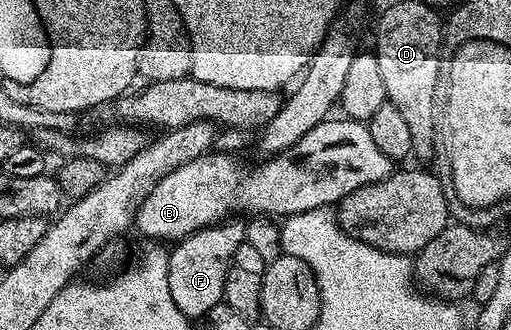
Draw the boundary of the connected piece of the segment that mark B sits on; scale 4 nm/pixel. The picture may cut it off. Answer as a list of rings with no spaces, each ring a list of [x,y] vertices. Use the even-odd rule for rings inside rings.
[[[330,117],[315,125],[311,133],[303,133],[303,137],[299,137],[294,147],[288,147],[278,155],[266,158],[262,167],[241,168],[239,160],[241,159],[232,154],[206,153],[167,173],[153,186],[137,208],[136,230],[141,230],[149,241],[180,241],[205,227],[226,222],[232,216],[229,215],[232,211],[237,217],[288,217],[304,211],[320,211],[340,203],[343,197],[355,193],[355,189],[363,189],[363,185],[383,181],[395,170],[394,160],[376,147],[368,126],[344,117]]]

